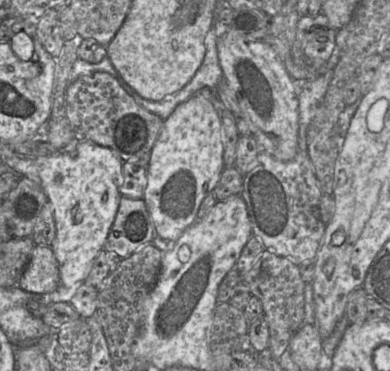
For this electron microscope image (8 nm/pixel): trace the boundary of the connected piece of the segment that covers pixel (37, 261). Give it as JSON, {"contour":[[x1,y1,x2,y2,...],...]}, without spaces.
{"contour":[[36,245,17,282,31,294,49,295,60,285,59,266,51,247]]}

